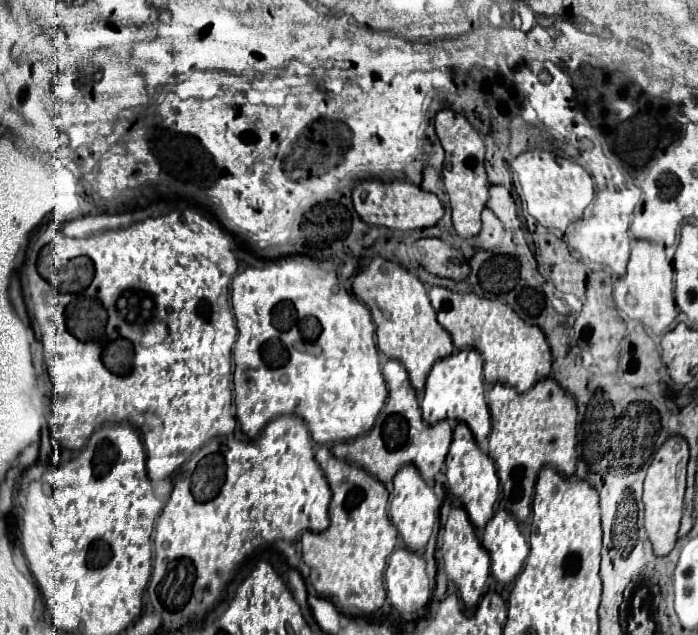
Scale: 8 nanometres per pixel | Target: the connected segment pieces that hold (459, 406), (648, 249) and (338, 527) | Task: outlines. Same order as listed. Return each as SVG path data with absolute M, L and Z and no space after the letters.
M459 350L445 360L439 360L429 378L421 398L423 420L427 424L437 424L443 420L455 420L467 424L473 432L477 444L489 436L491 430L491 416L485 402L485 382L483 382L483 360L475 350Z
M637 240L635 246L631 248L627 274L621 278L615 278L615 284L613 284L615 306L623 320L637 320L653 336L661 336L663 332L669 332L671 328L675 328L675 322L677 322L673 288L675 288L675 276L671 270L671 262L665 254L665 248L661 244Z
M327 446L317 448L315 460L321 466L321 470L325 472L325 478L329 482L333 496L331 496L331 504L329 504L331 526L321 534L305 532L301 538L303 562L311 568L309 580L321 596L329 596L329 600L335 600L337 606L343 610L357 610L357 612L367 612L367 614L377 612L385 604L383 572L387 566L387 558L397 546L397 528L393 526L393 522L389 520L389 514L387 514L389 492L383 482L375 480L365 470L355 468L343 460L337 460Z

